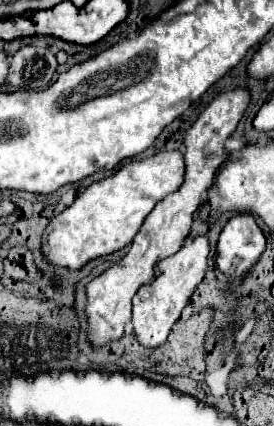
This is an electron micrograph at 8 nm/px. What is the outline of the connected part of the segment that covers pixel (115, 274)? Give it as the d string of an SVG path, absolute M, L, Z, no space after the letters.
M233 88L221 92L195 120L195 124L185 132L183 156L185 156L185 182L181 188L167 198L163 198L153 212L145 218L139 234L135 236L129 252L111 268L107 268L101 276L87 284L87 316L89 316L89 340L95 346L101 346L111 340L119 340L125 332L125 324L131 320L131 298L139 290L139 286L153 282L157 276L159 260L175 254L185 236L191 230L193 212L205 200L209 186L219 170L219 166L227 160L229 152L225 148L225 140L235 132L245 108L251 102L251 94L245 88Z

